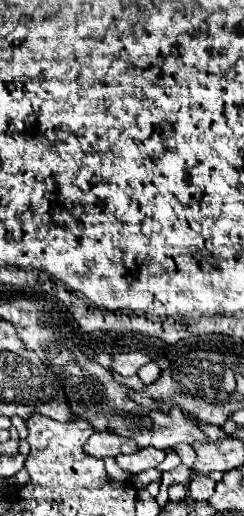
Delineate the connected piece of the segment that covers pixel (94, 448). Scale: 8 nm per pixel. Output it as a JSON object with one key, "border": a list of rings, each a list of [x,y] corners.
{"border":[[[95,432],[85,444],[85,452],[89,452],[95,458],[133,454],[137,450],[138,446],[133,438],[122,437],[113,432]]]}

